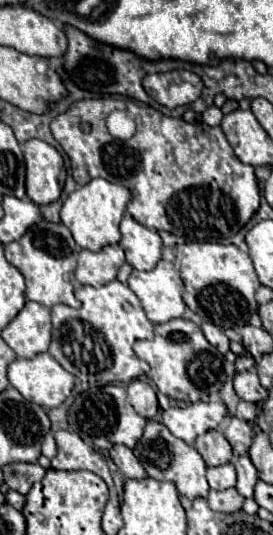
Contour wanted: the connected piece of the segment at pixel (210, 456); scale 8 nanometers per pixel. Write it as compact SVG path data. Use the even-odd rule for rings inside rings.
M208 430L196 438L196 450L204 458L206 466L222 466L232 460L232 448L220 430Z

